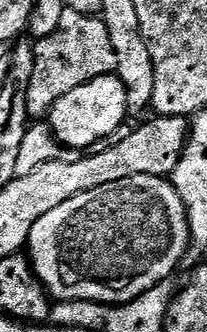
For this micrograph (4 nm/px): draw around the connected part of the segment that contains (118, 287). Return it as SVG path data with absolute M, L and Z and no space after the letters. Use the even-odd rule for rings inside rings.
M136 175L135 177L123 177L123 181L111 181L107 185L99 185L99 189L91 189L90 191L80 191L75 197L71 197L67 201L63 201L63 205L59 205L59 209L51 209L47 213L43 213L43 217L39 217L39 221L35 221L35 225L29 234L27 244L27 256L32 263L34 274L41 280L42 286L54 300L65 300L67 302L79 301L85 302L101 302L110 304L125 304L132 299L139 298L145 291L151 289L161 280L168 280L173 274L172 271L183 263L186 258L186 251L191 246L188 238L181 237L177 239L177 230L182 230L183 219L179 212L182 210L183 204L177 198L177 191L172 185L165 185L157 191L158 176L155 175Z

